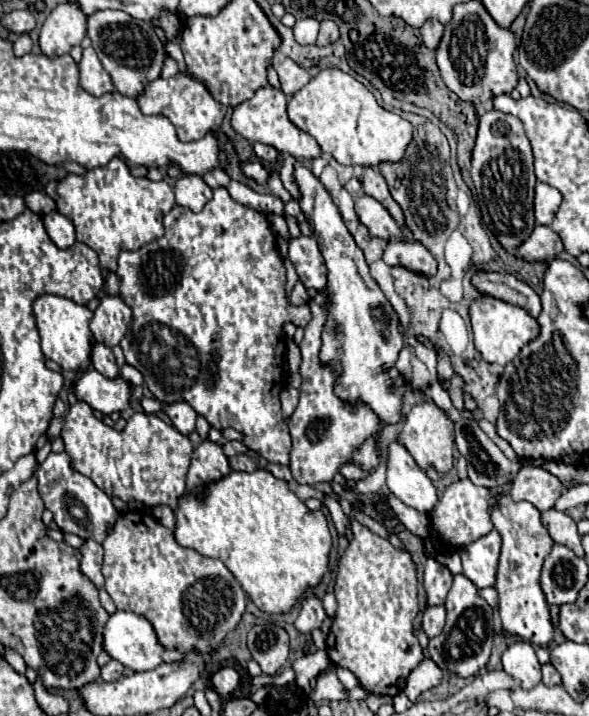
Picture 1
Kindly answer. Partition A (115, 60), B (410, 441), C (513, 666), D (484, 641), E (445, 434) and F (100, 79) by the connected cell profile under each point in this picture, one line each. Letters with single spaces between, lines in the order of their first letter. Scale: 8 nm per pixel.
A
B E
C
D
F

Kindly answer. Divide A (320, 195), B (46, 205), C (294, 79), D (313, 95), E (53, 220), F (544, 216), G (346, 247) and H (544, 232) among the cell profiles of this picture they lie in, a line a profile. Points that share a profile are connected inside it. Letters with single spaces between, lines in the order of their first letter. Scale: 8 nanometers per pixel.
A G
B
C
D
E
F
H

